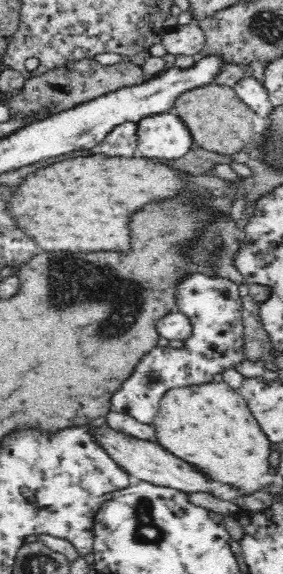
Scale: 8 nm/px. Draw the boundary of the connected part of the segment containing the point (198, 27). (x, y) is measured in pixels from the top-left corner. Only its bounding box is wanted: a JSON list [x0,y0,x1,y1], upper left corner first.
[161,22,205,57]

